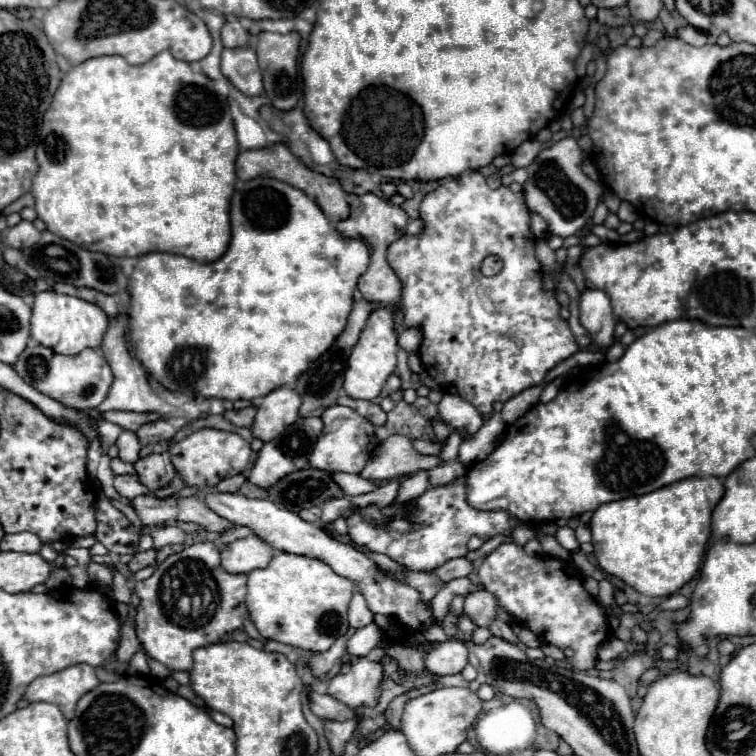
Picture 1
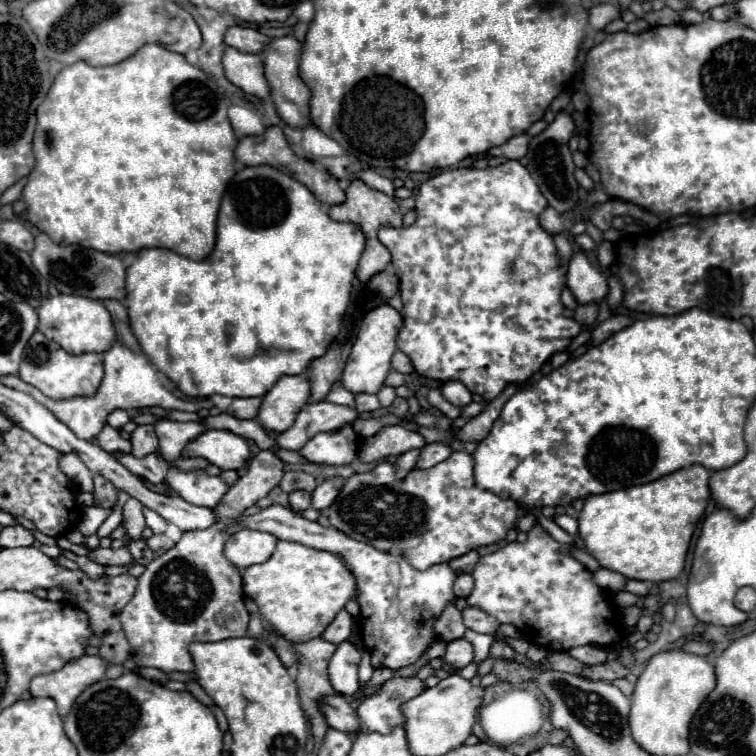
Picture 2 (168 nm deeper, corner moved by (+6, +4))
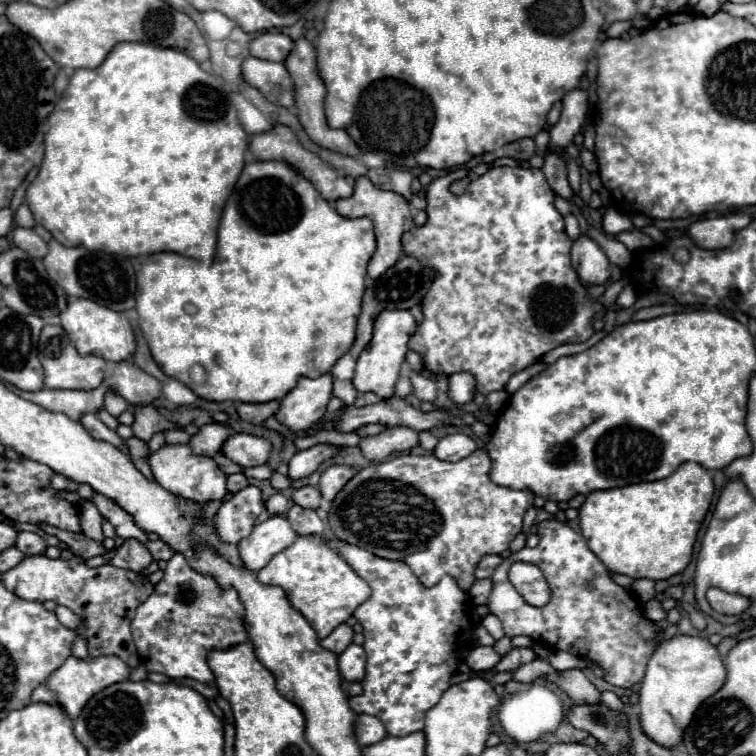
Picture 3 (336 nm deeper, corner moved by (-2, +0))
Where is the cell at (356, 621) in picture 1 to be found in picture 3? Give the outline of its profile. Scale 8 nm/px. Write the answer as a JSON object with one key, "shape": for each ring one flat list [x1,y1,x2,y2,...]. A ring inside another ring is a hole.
{"shape":[[342,623,342,625,338,625,328,637,324,637,324,639,320,641,320,645,324,645,324,649,340,655,340,653,352,643,352,635,354,635,352,627,348,627,346,623]]}

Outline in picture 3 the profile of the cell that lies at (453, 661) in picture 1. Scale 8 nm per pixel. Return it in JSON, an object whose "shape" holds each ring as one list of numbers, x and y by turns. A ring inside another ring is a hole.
{"shape":[[474,647,468,657,466,657,466,663,472,671,488,671,488,669,494,669,496,663,500,661,502,657,496,653,494,647]]}

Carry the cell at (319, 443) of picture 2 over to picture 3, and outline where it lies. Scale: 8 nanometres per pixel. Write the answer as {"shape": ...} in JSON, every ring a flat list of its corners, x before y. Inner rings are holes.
{"shape":[[314,445,306,451,298,451,290,463,288,463,288,477,290,479,302,479,314,473,322,461,334,455,334,447,330,445]]}

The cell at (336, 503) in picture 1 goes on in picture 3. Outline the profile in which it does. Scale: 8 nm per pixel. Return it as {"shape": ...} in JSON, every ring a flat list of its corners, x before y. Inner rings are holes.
{"shape":[[330,465,322,475,320,475,320,493,326,501,332,501,336,493,352,479,354,469,348,465]]}

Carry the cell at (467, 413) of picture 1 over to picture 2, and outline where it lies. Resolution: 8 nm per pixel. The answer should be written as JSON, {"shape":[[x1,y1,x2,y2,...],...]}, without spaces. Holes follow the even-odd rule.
{"shape":[[448,381,442,387,442,395,446,401,450,401,456,407,466,407,472,403,472,393,460,383,460,381]]}

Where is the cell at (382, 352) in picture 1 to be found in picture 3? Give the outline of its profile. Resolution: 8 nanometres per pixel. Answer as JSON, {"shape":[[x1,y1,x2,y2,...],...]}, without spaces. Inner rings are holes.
{"shape":[[384,309,380,317,374,321,374,335,368,347,364,347,362,355,358,357,358,365,354,371,354,387,362,393,372,391,380,399,388,399,394,395,394,385,400,375,400,365,404,363,406,351,408,351,408,339,416,331,416,321,410,311,400,311,400,309]]}

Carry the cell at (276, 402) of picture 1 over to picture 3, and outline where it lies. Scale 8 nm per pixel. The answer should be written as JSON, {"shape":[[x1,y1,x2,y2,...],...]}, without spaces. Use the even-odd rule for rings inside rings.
{"shape":[[330,373,318,379,302,377,298,385,280,401,276,419,294,433,306,431,324,417,326,405,332,397,332,381]]}

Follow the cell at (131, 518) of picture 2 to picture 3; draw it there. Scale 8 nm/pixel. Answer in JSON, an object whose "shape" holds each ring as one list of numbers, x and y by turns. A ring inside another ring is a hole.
{"shape":[[136,539,124,541,122,547,118,547,116,557,110,561,110,565,114,565,114,567,130,569,130,571,136,571,136,573,146,569,150,563,152,563,150,551]]}

